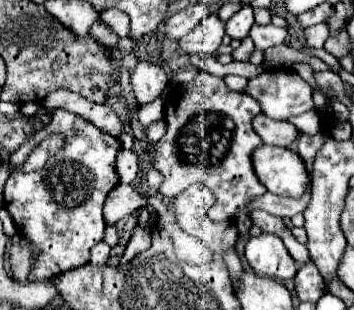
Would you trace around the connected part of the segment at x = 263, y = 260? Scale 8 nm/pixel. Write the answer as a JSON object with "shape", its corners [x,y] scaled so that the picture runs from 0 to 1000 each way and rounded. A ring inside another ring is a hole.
{"shape":[[[737,748],[732,761],[709,761],[698,774],[692,832],[726,884],[782,903],[816,903],[845,871],[845,852],[822,839],[822,819],[799,781],[777,755],[754,748]]]}

